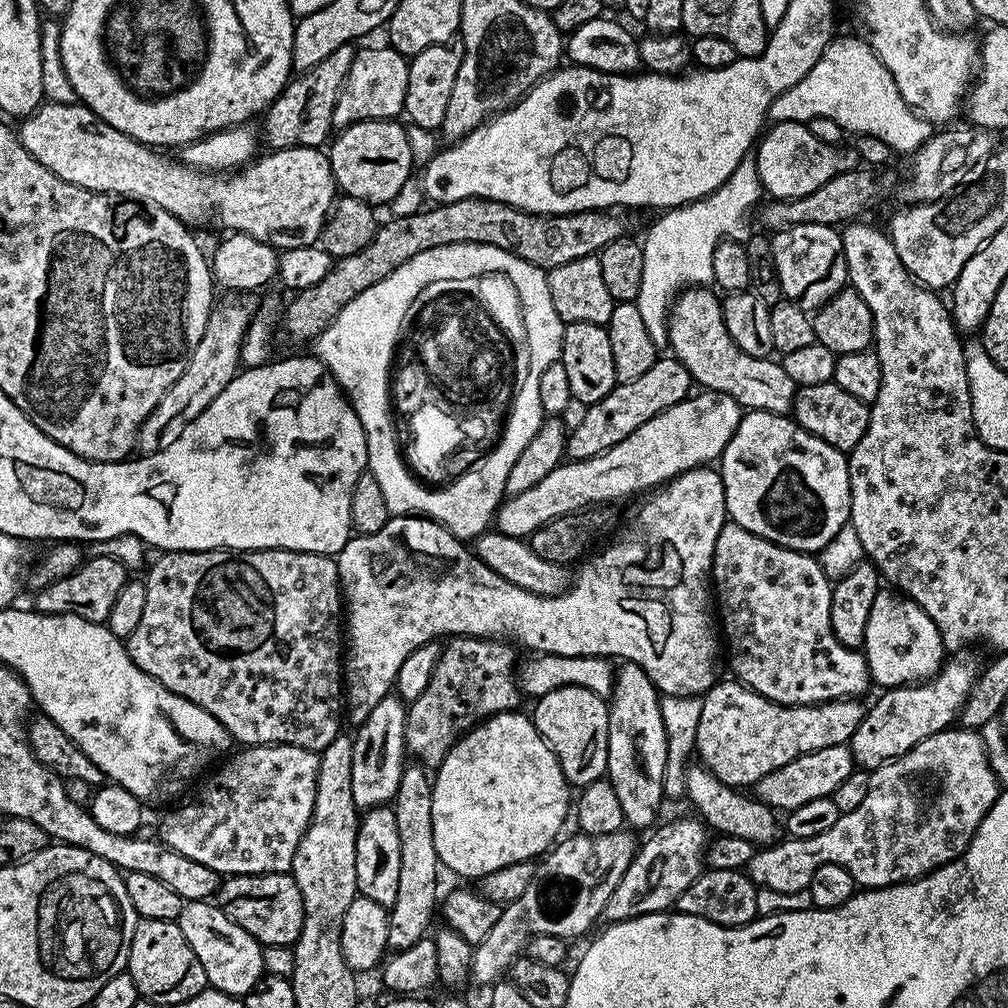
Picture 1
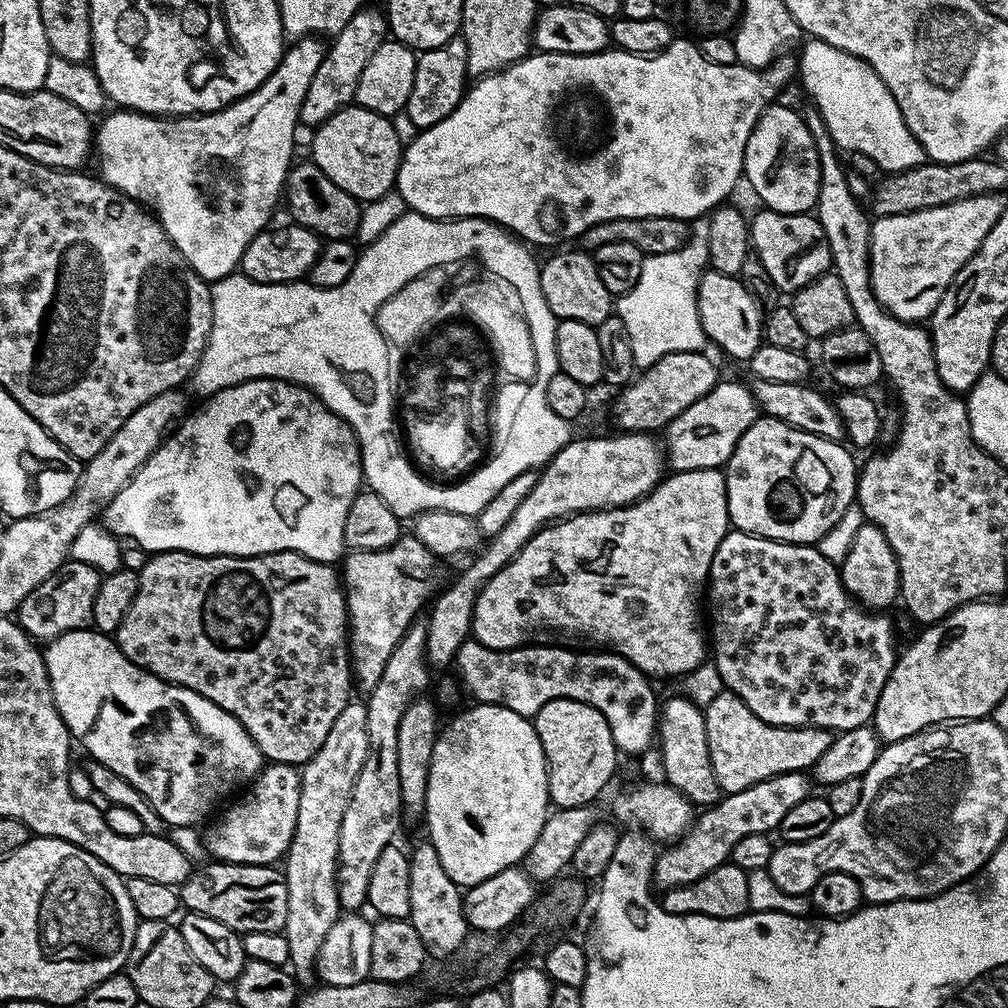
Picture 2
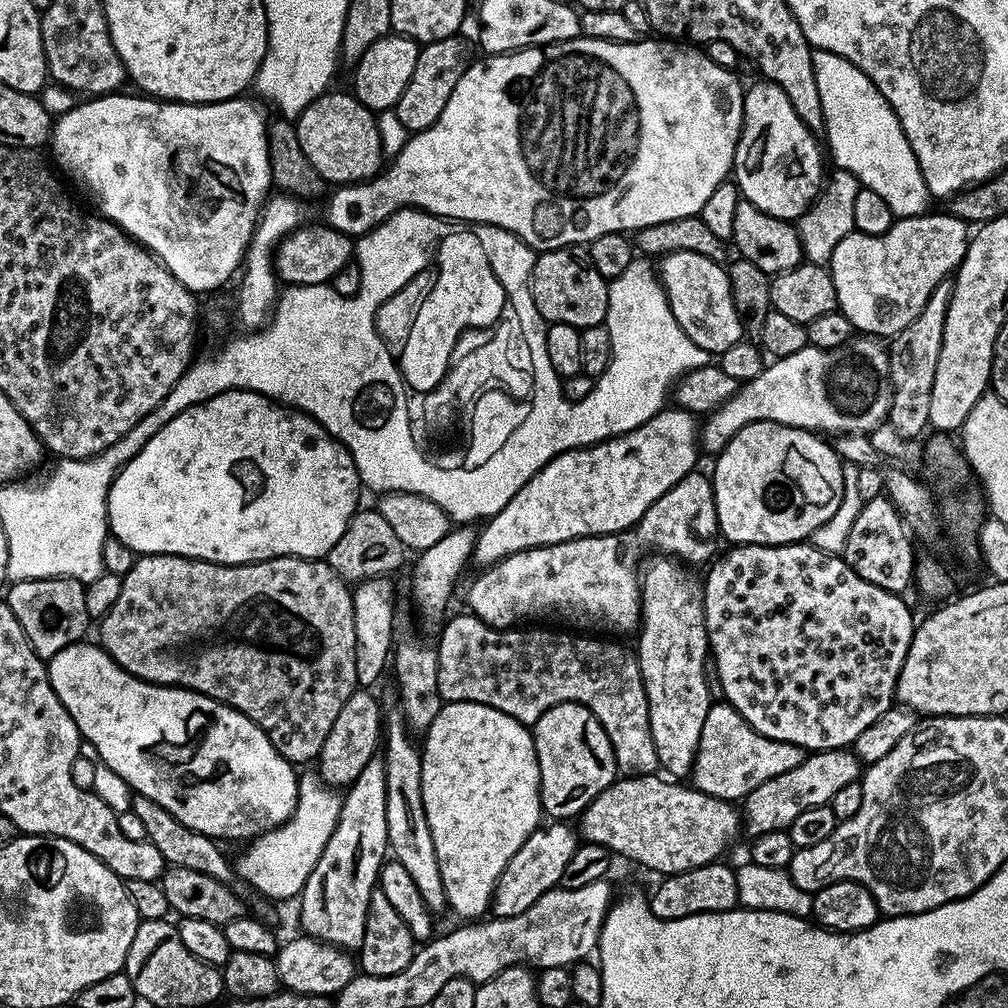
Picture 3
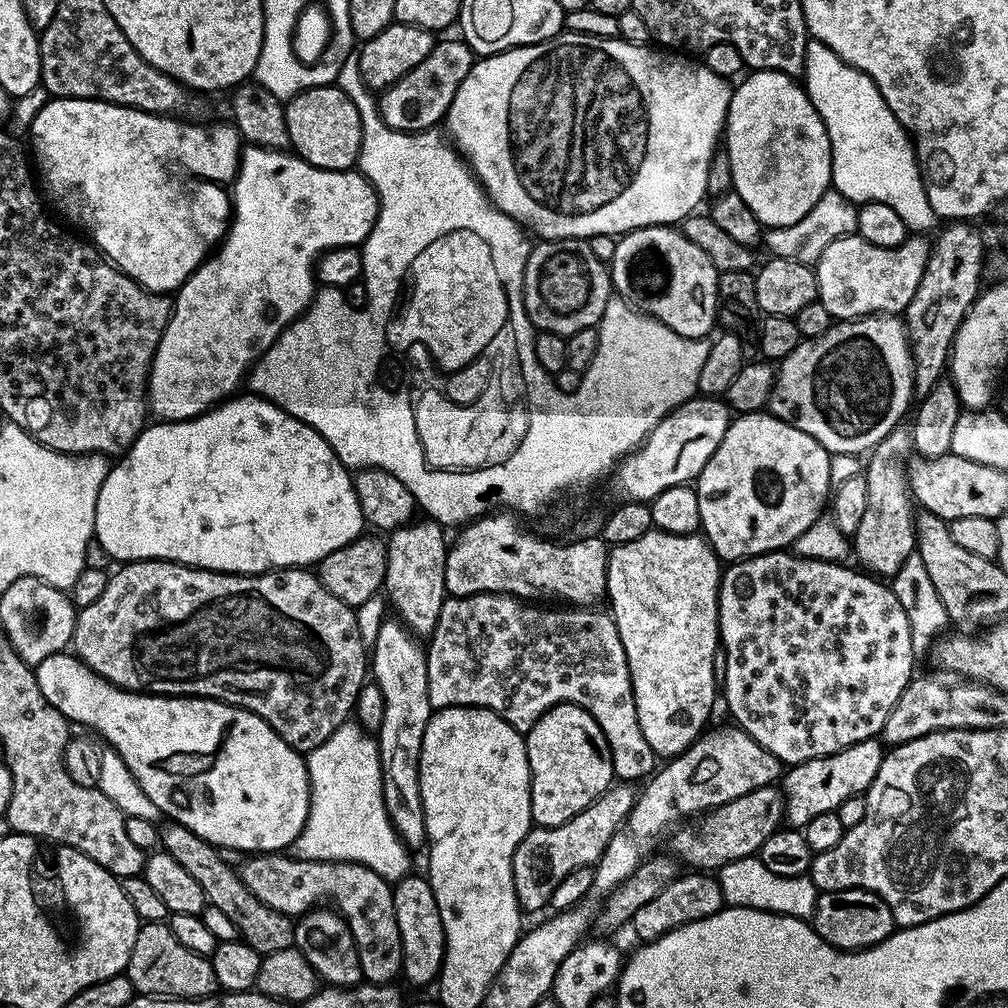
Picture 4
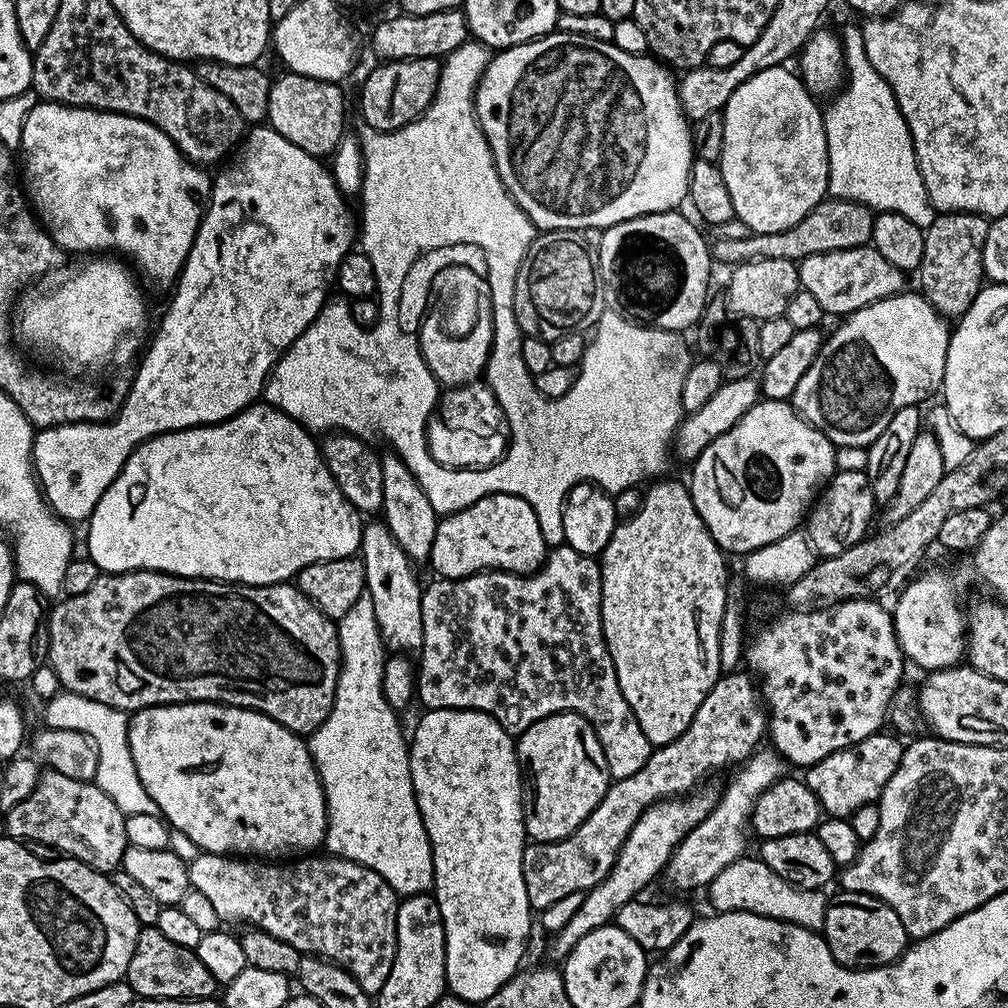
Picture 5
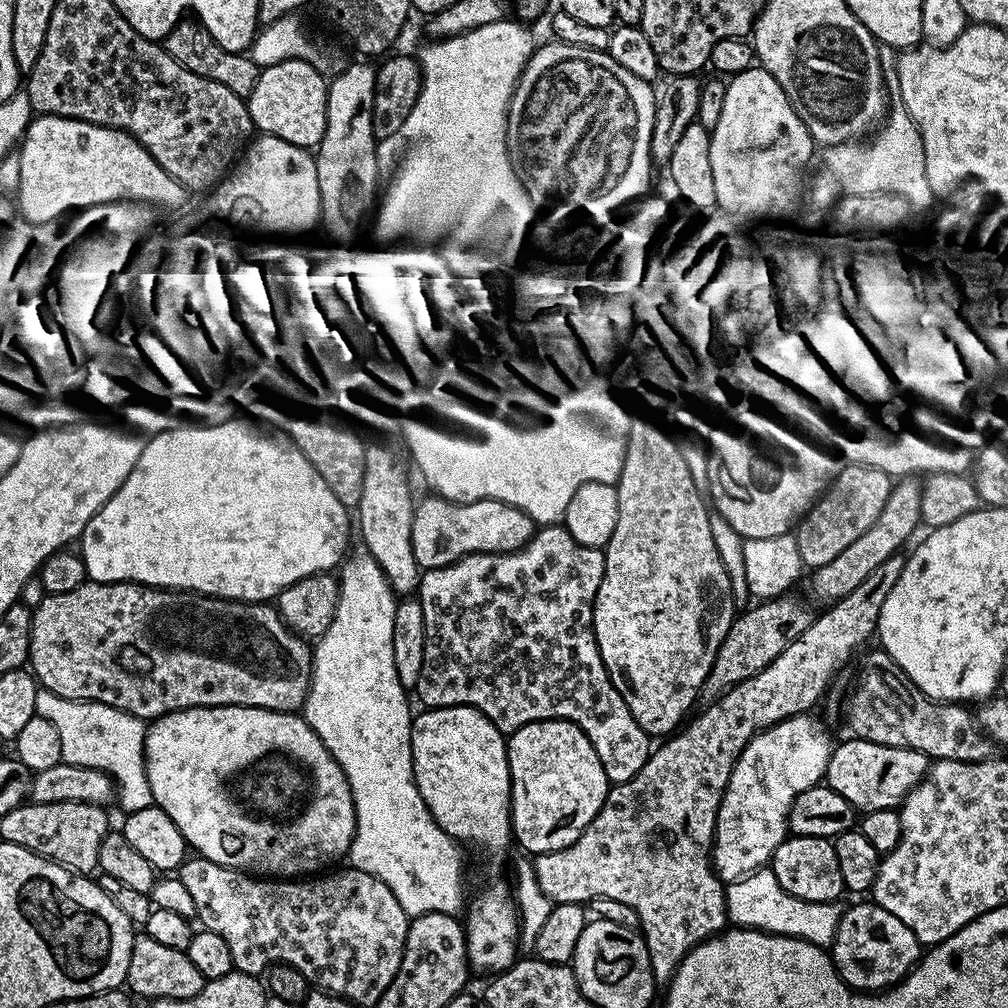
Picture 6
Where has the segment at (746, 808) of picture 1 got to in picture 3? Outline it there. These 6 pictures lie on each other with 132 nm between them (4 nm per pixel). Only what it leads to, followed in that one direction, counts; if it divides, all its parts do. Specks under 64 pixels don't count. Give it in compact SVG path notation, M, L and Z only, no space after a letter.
M663 554L657 555L656 560L652 560L648 565L645 563L642 568L642 579L640 580L640 626L638 629L638 637L640 636L640 645L635 645L634 651L640 661L640 673L644 679L644 689L646 690L646 698L648 699L648 713L650 714L650 734L654 738L654 746L658 754L658 762L660 768L663 769L669 777L684 778L692 771L692 763L696 761L696 747L702 738L702 726L706 722L706 714L714 703L713 693L708 691L708 683L706 682L705 668L710 664L710 649L708 646L708 631L704 625L704 585L701 577L695 576L691 567L685 566L683 563L677 562L675 559L669 558Z

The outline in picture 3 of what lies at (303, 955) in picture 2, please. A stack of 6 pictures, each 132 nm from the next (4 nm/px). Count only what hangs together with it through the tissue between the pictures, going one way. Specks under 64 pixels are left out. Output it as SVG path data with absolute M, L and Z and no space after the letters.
M357 688L342 706L337 721L326 736L316 762L316 770L324 783L335 788L346 788L362 772L366 764L375 759L384 725L384 712L366 688Z

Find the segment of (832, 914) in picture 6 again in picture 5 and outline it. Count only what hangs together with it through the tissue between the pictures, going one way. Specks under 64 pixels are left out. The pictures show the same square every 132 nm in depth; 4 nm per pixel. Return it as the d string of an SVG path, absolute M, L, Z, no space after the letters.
M741 858L730 862L718 878L714 878L706 889L708 900L712 903L711 911L718 912L749 912L766 918L774 918L782 922L797 924L803 928L820 930L824 927L826 906L829 897L821 889L804 889L780 878L759 858Z

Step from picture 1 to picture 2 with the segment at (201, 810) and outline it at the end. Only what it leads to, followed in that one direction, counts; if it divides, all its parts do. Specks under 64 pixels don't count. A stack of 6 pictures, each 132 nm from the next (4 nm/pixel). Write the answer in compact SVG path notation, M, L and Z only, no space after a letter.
M265 763L259 776L247 785L241 800L233 799L228 809L204 832L204 844L213 861L221 864L266 864L275 865L283 861L295 836L298 822L301 769L294 764Z

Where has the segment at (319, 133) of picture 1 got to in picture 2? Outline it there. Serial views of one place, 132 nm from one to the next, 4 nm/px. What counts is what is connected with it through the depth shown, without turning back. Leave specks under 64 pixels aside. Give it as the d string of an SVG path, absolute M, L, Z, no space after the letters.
M361 6L342 26L342 30L331 37L327 45L324 61L318 66L310 86L306 90L306 98L302 102L300 124L319 126L326 122L338 110L349 107L355 101L358 90L358 78L362 78L362 70L366 70L366 62L370 62L370 54L378 50L378 46L389 39L390 29L388 17L383 11L376 8Z

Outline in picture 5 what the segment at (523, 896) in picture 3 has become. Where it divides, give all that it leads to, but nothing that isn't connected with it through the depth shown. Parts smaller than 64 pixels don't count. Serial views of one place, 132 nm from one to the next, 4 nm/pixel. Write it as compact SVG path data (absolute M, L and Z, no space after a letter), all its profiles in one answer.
M736 674L721 675L706 694L702 706L698 706L690 726L677 740L657 747L638 774L612 780L599 806L569 836L561 840L532 842L525 847L522 878L526 882L529 908L543 910L554 906L558 898L566 898L566 894L584 892L601 884L614 866L630 830L650 805L661 798L671 797L680 790L675 788L690 783L707 768L743 761L757 751L756 743L765 735L766 724L761 713L760 716L756 713L757 697L753 685L752 688L748 685L749 677L732 675Z

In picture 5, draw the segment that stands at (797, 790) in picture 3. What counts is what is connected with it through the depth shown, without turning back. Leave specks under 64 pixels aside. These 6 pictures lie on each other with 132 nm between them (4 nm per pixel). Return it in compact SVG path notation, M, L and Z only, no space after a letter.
M884 735L868 736L862 742L838 750L811 765L805 771L808 773L803 773L805 786L812 791L814 798L818 798L821 809L828 816L848 818L854 810L858 810L858 806L879 801L886 782L890 782L905 750L903 743L899 744L894 737Z

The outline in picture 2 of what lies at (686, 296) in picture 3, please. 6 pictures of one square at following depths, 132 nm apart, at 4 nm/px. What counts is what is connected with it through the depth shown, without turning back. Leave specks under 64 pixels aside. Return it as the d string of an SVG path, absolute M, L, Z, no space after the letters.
M705 271L696 287L696 305L705 337L711 343L713 340L726 355L751 361L754 350L758 350L764 340L764 316L761 305L748 293L743 282L721 272Z

